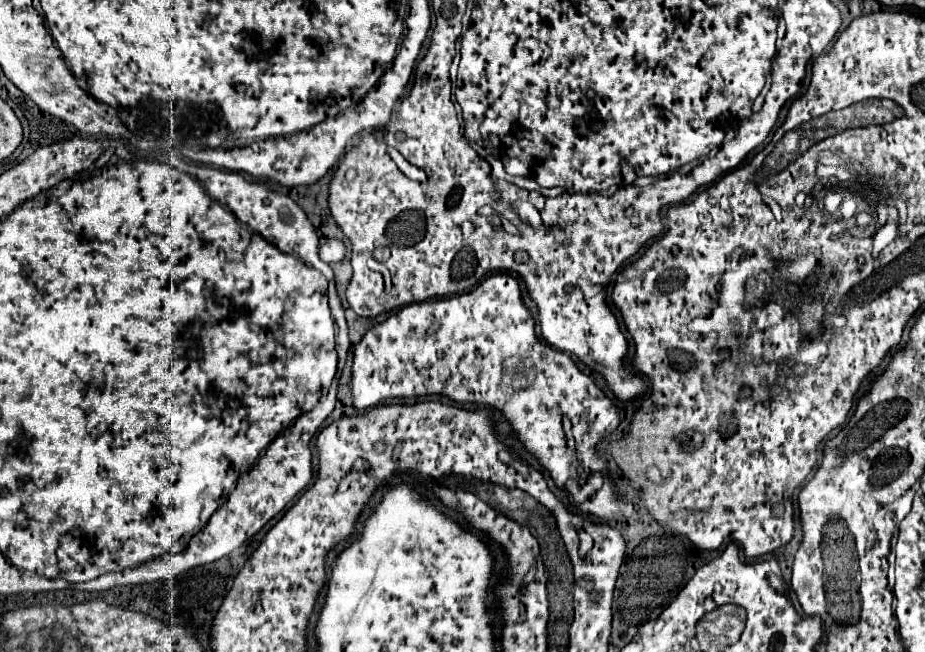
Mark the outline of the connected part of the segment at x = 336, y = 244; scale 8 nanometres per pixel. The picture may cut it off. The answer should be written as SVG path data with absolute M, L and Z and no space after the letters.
M329 238L329 240L321 246L319 256L321 256L323 262L339 262L339 260L343 260L343 256L345 256L345 244L343 244L341 240L337 240L337 238Z

